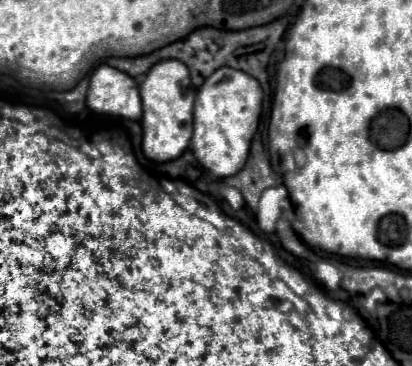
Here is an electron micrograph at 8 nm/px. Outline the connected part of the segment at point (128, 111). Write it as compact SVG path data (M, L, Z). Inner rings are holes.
M100 65L92 73L86 105L94 113L124 117L130 121L140 119L140 93L136 81L110 65Z

